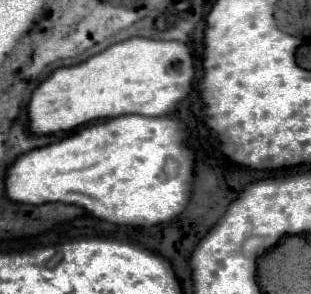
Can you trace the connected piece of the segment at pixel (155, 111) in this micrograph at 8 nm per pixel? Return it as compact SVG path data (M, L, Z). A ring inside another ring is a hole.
M134 36L124 42L108 46L104 52L90 56L82 64L58 68L50 78L46 78L34 90L32 100L28 104L30 130L34 134L54 134L54 132L70 132L76 126L96 118L116 118L122 114L164 116L170 114L176 108L176 104L190 94L192 80L194 80L194 56L188 44L178 40L148 40L142 36Z

